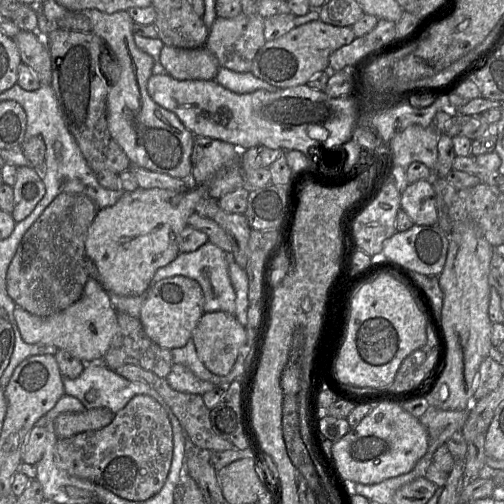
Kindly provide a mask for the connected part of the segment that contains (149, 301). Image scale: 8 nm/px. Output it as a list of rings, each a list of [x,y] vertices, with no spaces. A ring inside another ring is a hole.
[[[173,276],[150,285],[145,292],[139,320],[146,335],[166,349],[181,348],[192,338],[192,332],[204,314],[204,296],[200,284],[185,276]]]

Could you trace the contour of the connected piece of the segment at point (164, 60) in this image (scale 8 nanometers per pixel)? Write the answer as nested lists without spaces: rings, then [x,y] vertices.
[[[164,45],[160,62],[166,73],[177,80],[214,80],[220,68],[205,46],[184,49]]]

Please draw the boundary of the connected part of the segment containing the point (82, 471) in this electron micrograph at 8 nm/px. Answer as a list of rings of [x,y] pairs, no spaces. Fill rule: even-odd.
[[[148,395],[134,396],[106,427],[60,439],[54,449],[54,461],[59,469],[135,502],[146,501],[161,490],[172,457],[171,422],[163,407]]]

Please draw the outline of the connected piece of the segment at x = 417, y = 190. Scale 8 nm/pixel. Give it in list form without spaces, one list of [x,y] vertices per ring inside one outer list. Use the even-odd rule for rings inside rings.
[[[431,179],[408,184],[401,193],[401,209],[415,225],[436,225],[438,210]]]

